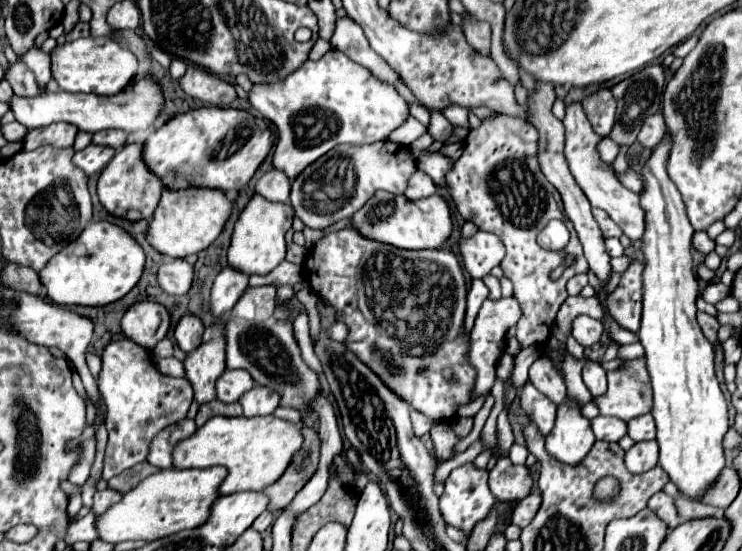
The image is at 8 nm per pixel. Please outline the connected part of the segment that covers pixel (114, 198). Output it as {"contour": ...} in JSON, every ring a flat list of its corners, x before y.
{"contour":[[128,143,116,151,114,159,104,167,98,179,98,197,104,209,116,217,124,217,130,221,152,219,162,193,166,191,162,179,146,167,142,161,142,143]]}

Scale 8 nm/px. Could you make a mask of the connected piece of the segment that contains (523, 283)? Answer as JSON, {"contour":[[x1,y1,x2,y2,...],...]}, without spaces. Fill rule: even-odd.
{"contour":[[496,115,494,119,486,119,482,121,482,125,478,129,470,129,466,141,464,141,464,153,462,157,454,163,452,171,446,175,446,189,450,193,450,197,454,199,460,215,466,221,474,221,482,231,490,231,494,235,498,235,506,247,506,257,500,263,500,269,504,271,504,277,512,281,514,285,514,297,518,299,520,307,522,307,522,319,518,321,518,331,516,331,516,339,520,343,520,349,532,347,532,345,544,345,550,337,552,331,552,323,556,317,556,311,560,309,560,305,564,303,564,299,568,297,566,293,566,281,578,273,586,273,588,271,588,263,580,251,580,241,576,235,576,229,570,225,570,243,564,251,546,251,536,243,538,233,542,231,546,221,552,219,562,219,566,221,564,215,564,205,562,205,562,197,556,191,556,187,552,187,552,183,548,183,548,179,544,177,540,165,538,165,538,131,530,121,524,119,516,119,516,117,508,117,508,115],[566,257,572,257,572,265,568,265,562,273,562,277,558,281,550,281,550,271,554,267,564,265]]}

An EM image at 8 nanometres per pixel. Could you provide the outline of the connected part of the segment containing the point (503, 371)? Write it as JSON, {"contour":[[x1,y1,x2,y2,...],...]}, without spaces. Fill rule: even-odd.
{"contour":[[504,353,504,355,498,359,498,365,496,365,498,377,506,379,506,377,512,373,512,367,514,367,514,359,512,359,508,353]]}

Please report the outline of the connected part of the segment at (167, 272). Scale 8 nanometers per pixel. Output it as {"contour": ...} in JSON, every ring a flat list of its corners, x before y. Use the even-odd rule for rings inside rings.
{"contour":[[184,259,164,261,158,269,158,285,168,295,186,295,192,287,192,265]]}

